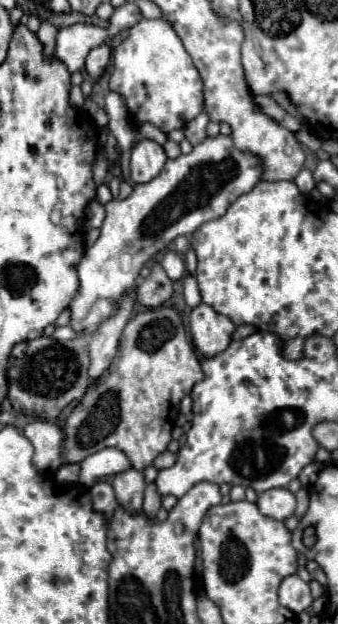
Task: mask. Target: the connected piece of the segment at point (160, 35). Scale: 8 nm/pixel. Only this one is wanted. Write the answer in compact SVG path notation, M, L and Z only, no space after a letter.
M142 19L114 49L110 91L126 99L134 127L150 121L164 133L186 127L204 109L200 73L166 19Z

